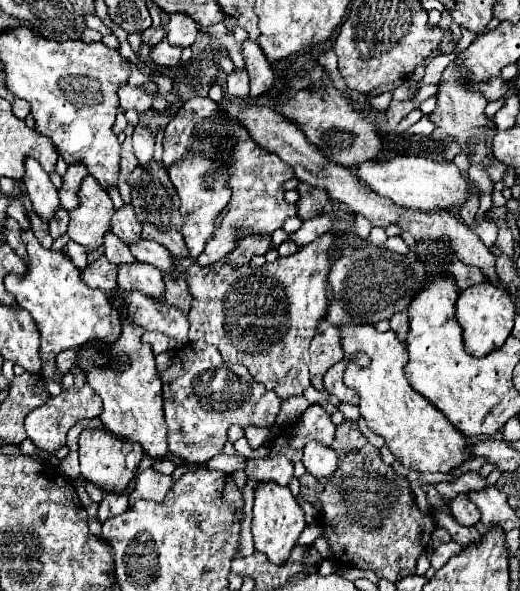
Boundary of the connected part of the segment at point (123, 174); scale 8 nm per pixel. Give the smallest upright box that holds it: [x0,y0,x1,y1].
[118,123,138,203]

